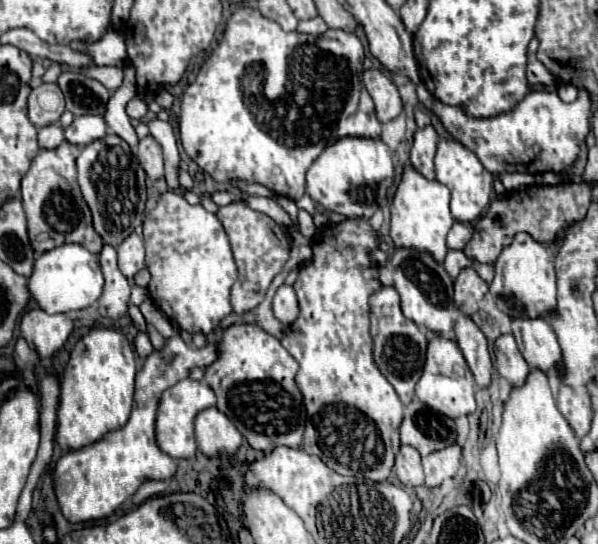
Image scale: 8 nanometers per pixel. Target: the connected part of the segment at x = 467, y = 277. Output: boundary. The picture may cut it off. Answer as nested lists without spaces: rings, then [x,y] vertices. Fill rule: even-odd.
[[[466,268],[454,280],[454,302],[456,308],[464,314],[474,314],[478,310],[480,300],[486,296],[488,284],[476,274],[474,268]]]

